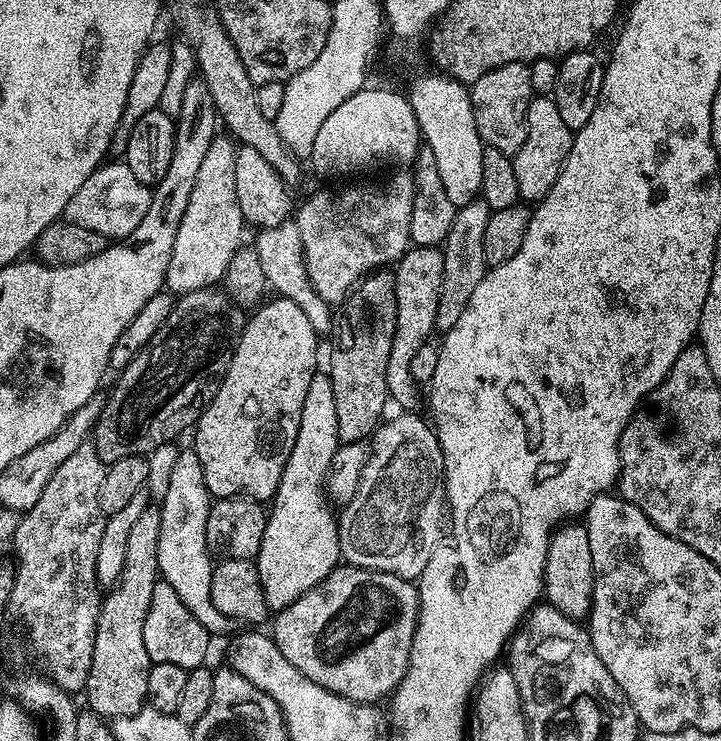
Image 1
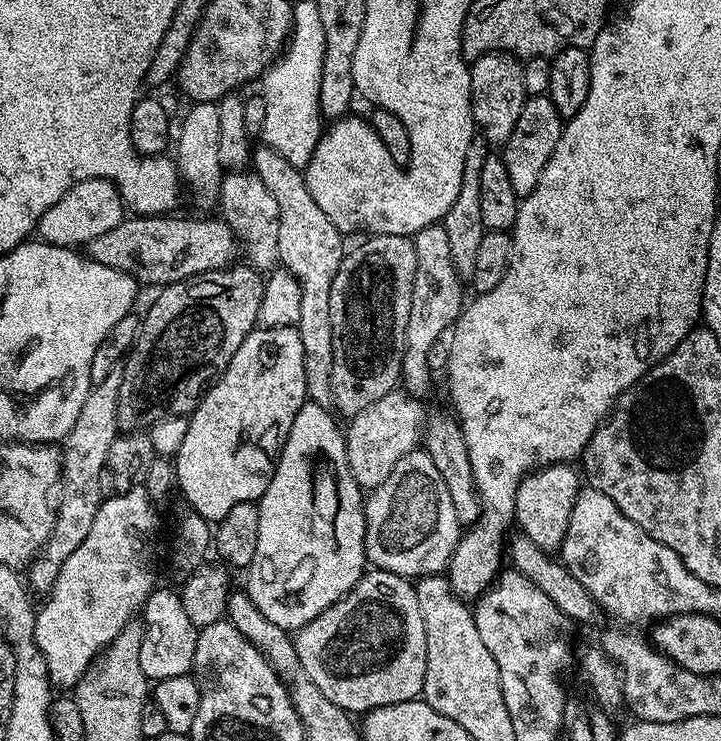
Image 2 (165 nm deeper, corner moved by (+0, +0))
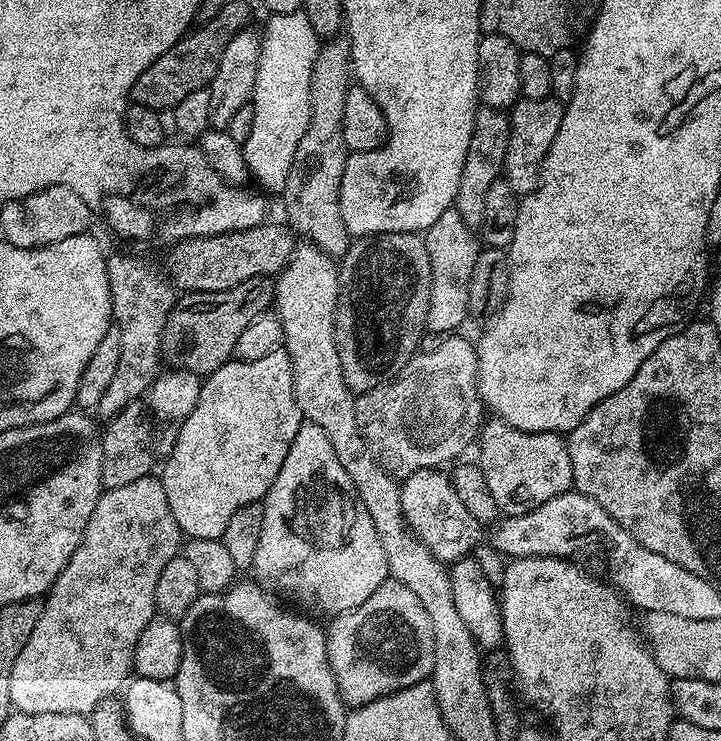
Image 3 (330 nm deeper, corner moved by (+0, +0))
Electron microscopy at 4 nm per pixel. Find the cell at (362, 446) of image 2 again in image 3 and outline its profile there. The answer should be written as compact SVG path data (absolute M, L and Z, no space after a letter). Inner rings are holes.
M448 334L443 337L441 346L437 351L430 354L424 354L417 351L415 356L412 356L406 362L406 366L402 366L402 370L398 370L398 374L390 382L386 382L382 386L374 386L374 390L366 390L356 396L356 421L360 427L360 432L363 434L365 440L368 441L373 453L378 457L384 469L388 471L389 476L395 478L397 481L403 482L410 474L414 474L423 468L439 469L440 464L451 465L453 462L459 461L460 456L468 448L468 443L477 439L478 433L482 427L482 405L480 402L480 395L476 389L476 344L473 341L468 341L466 337L460 336L464 334Z

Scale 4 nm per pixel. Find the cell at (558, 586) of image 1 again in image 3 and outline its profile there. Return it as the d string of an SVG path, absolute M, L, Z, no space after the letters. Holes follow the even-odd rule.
M488 418L483 421L478 433L479 444L478 463L482 470L482 478L486 480L486 487L490 490L491 497L497 502L499 511L505 517L526 514L542 506L542 502L550 502L550 498L567 492L573 487L570 454L563 435L555 432L523 432L510 427L505 420Z

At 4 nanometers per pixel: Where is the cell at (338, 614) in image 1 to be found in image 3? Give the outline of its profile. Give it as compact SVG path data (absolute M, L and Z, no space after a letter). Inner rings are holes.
M391 578L384 580L382 586L378 586L378 590L374 590L366 602L362 602L362 606L331 617L329 624L332 625L326 628L328 662L345 705L369 704L392 692L423 684L431 677L434 666L434 630L426 610L422 610L422 602L418 602L418 598L414 598L414 593L402 586L402 582Z

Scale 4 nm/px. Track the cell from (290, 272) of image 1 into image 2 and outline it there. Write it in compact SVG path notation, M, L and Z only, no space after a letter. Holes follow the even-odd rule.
M232 170L225 175L220 184L218 201L219 215L230 226L232 233L236 235L241 245L248 244L247 263L257 270L272 270L277 267L280 255L278 254L278 202L270 195L270 190L256 177L251 170Z

